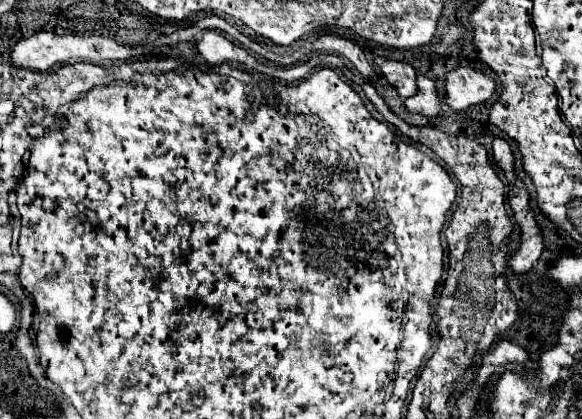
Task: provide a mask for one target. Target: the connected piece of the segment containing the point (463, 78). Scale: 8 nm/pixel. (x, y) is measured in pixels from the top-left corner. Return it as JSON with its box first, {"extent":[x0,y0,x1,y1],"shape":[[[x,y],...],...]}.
{"extent":[447,68,495,110],"shape":[[[457,68],[447,74],[447,104],[465,110],[473,104],[487,102],[495,92],[495,80],[477,68]]]}

